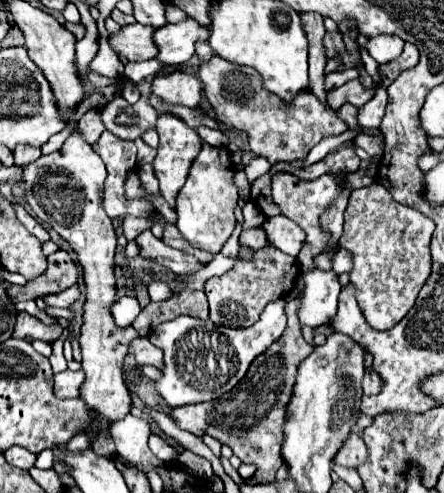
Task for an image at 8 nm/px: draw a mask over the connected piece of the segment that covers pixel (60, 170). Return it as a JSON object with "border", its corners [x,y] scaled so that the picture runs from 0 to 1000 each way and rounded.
{"border":[[[173,266],[146,286],[146,294],[133,306],[115,314],[92,314],[83,327],[52,339],[52,371],[61,383],[56,400],[74,440],[88,444],[92,452],[106,448],[164,501],[187,542],[196,611],[178,700],[187,712],[182,744],[191,753],[191,777],[182,781],[182,809],[196,817],[205,834],[191,870],[200,907],[227,878],[241,878],[241,870],[259,854],[273,854],[295,834],[300,822],[295,797],[277,773],[273,732],[291,716],[291,696],[309,684],[309,671],[300,663],[286,667],[264,663],[245,635],[250,619],[264,606],[259,529],[255,529],[264,489],[250,444],[232,424],[236,359],[241,347],[227,318],[209,306],[200,290],[182,282]]]}

